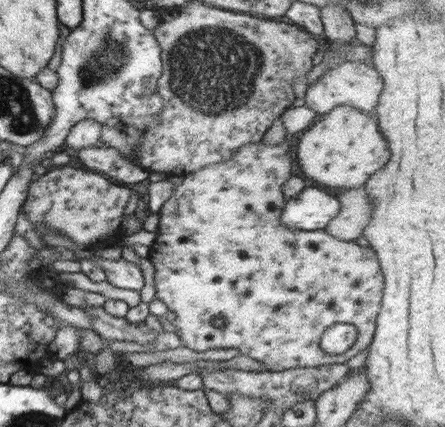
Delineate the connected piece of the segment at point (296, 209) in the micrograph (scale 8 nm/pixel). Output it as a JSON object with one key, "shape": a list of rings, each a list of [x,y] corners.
{"shape":[[[308,186],[291,199],[285,199],[281,221],[290,230],[324,230],[336,215],[339,215],[341,202],[328,195],[324,189]]]}

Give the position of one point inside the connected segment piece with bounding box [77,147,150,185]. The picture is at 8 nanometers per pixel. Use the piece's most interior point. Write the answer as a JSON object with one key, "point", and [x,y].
{"point":[107,160]}

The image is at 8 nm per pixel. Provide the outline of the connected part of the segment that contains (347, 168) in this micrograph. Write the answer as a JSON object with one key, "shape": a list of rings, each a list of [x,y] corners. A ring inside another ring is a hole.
{"shape":[[[336,106],[334,112],[320,116],[314,126],[303,131],[298,142],[296,152],[302,172],[314,182],[330,188],[364,187],[370,176],[390,158],[386,140],[378,130],[376,118],[362,114],[352,106]]]}

